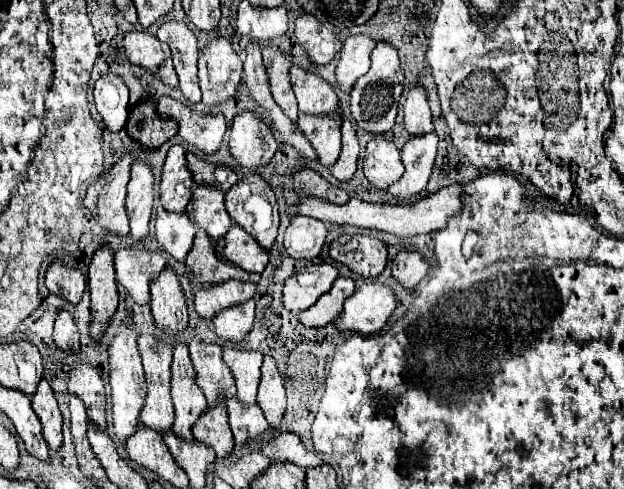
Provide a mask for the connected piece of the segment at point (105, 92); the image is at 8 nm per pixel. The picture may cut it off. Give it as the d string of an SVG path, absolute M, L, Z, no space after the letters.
M104 73L94 85L94 103L110 131L120 131L128 119L128 87L116 73Z

